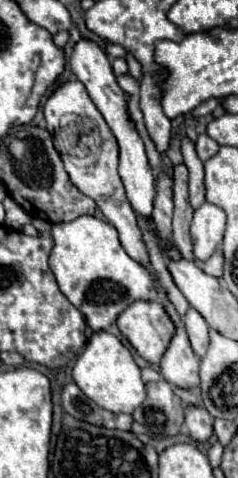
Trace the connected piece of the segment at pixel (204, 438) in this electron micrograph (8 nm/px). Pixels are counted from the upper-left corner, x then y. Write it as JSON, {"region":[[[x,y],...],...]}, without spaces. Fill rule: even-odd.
{"region":[[[191,406],[185,414],[185,426],[195,442],[209,442],[213,436],[213,416],[203,406]]]}

